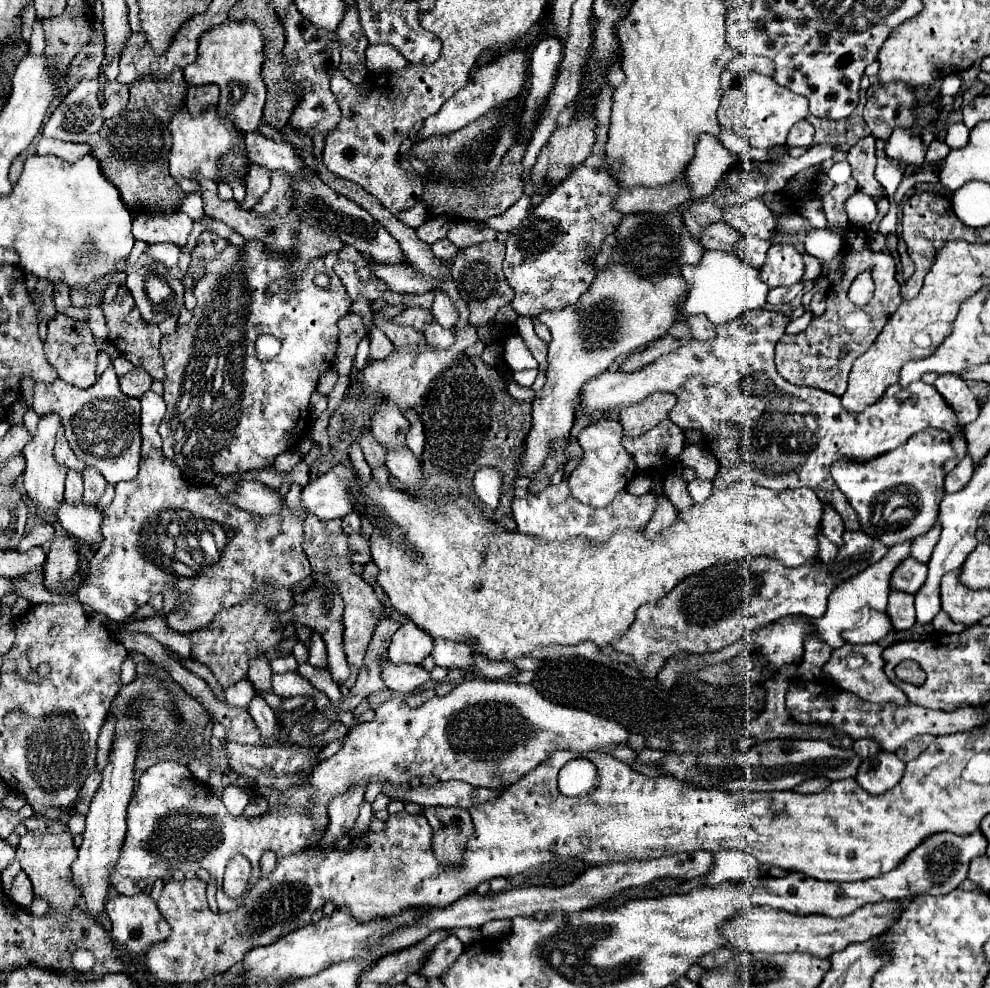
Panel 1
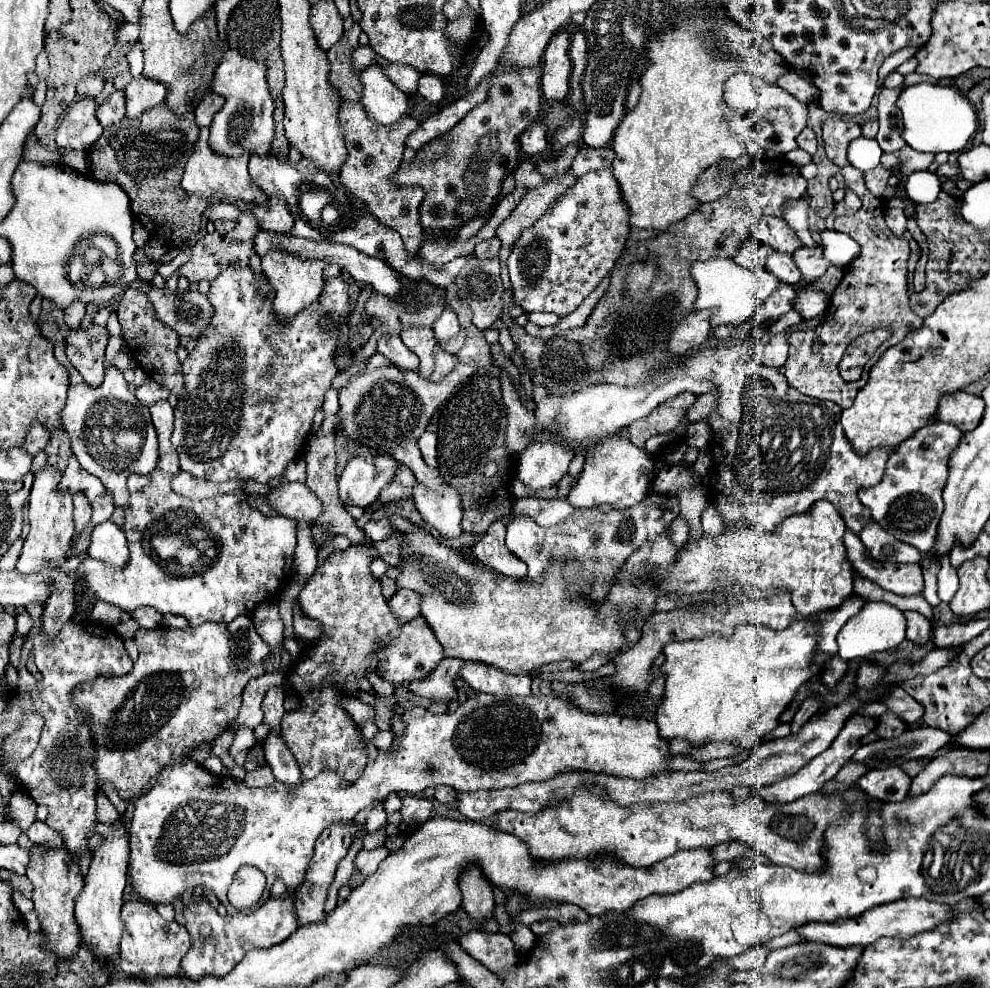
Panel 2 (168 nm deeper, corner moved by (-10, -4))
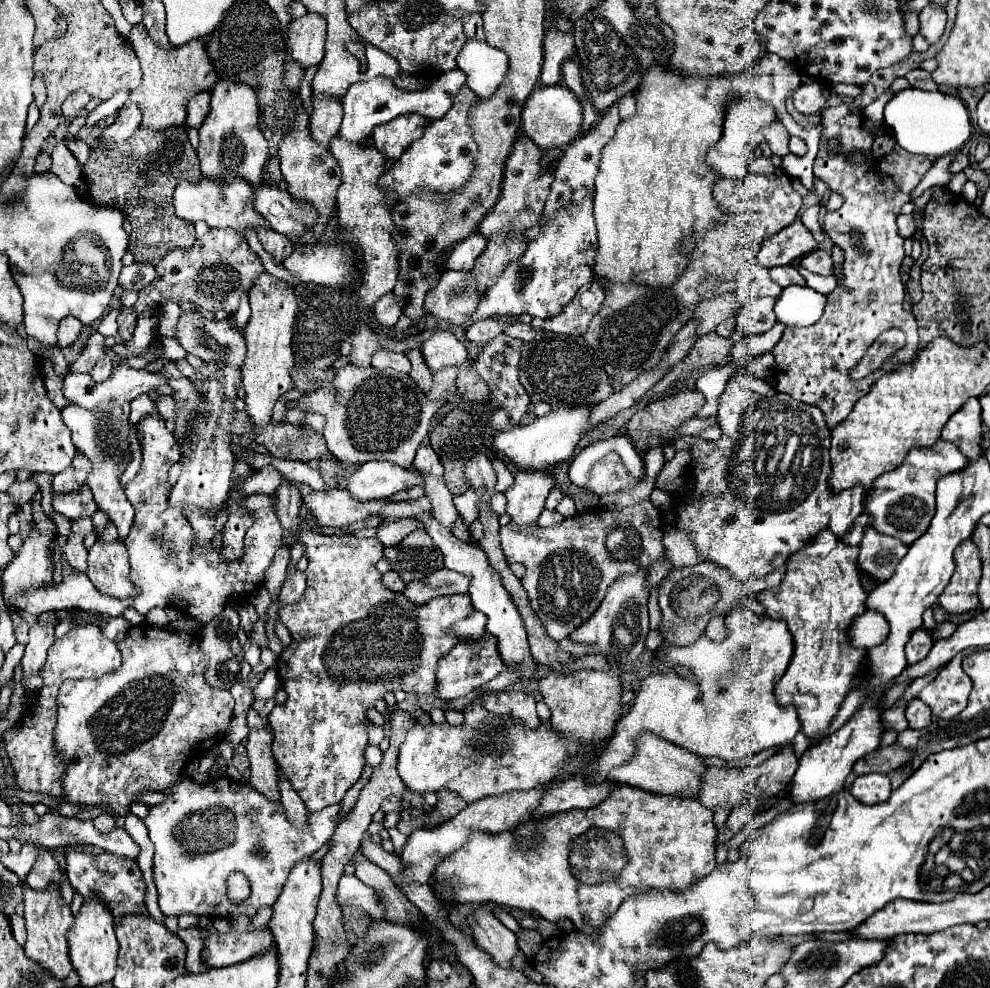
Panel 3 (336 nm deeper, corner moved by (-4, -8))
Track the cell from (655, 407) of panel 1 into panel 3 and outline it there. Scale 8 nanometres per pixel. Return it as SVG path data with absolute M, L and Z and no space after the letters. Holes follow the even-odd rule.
M698 390L680 392L670 398L650 402L630 418L626 436L638 452L646 452L660 440L670 438L682 422L690 420L696 410L702 408L704 402L706 400Z

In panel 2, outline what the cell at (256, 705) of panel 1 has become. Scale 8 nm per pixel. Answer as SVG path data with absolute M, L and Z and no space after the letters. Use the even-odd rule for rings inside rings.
M270 736L264 742L264 756L266 756L266 762L272 768L272 774L278 782L286 784L288 788L294 788L302 782L300 768L296 764L292 752L280 740L280 736Z

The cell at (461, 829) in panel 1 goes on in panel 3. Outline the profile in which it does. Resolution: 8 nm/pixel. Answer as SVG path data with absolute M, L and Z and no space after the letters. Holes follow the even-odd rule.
M476 908L472 916L466 918L478 946L486 950L494 962L508 968L512 956L518 952L516 934L512 934L500 920L494 918L490 908Z

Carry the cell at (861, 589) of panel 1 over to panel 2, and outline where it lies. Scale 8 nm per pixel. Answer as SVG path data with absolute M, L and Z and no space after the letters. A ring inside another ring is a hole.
M850 596L834 612L824 612L822 616L818 616L816 622L800 620L792 622L784 630L770 630L754 624L744 624L738 626L730 638L708 636L690 642L668 642L664 646L666 662L660 666L666 680L664 696L660 700L660 706L656 708L656 722L660 722L660 736L666 740L684 738L694 744L728 742L744 750L752 750L756 744L764 740L764 736L768 736L780 724L780 714L788 708L796 690L818 674L820 666L810 662L814 652L834 654L838 650L836 634L846 624L846 620L850 620L862 610L864 604L866 602L862 598Z

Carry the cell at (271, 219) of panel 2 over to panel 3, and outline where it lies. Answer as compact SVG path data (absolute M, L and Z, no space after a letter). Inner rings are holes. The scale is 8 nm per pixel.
M260 226L260 228L256 228L256 234L258 234L262 246L266 248L266 252L270 252L276 262L284 262L290 256L290 252L294 252L294 244L280 232Z

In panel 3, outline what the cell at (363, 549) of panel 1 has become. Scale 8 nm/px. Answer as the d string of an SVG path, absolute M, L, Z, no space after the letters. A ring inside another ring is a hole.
M424 530L410 532L398 546L384 548L384 558L406 584L444 568L442 552Z

